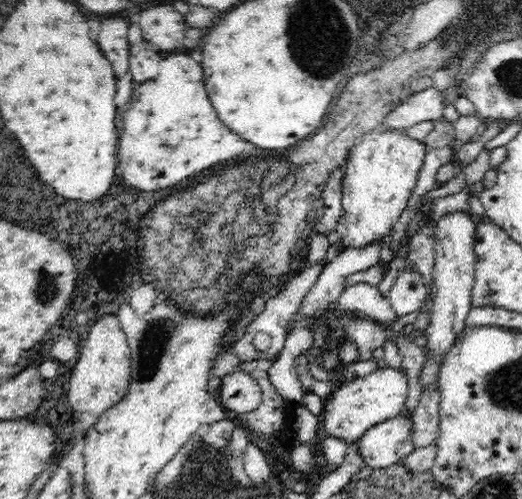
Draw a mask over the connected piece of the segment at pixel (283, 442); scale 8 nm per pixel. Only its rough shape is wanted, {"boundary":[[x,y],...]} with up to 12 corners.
{"boundary":[[278,356],[241,360],[262,388],[259,408],[230,415],[271,462],[291,469],[297,406],[269,381]]}

